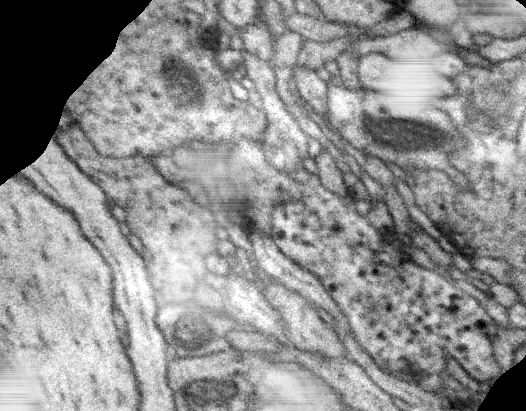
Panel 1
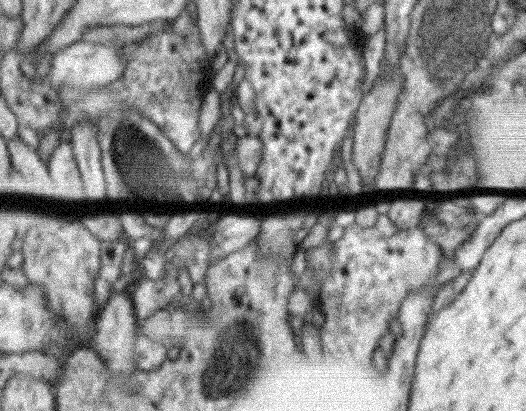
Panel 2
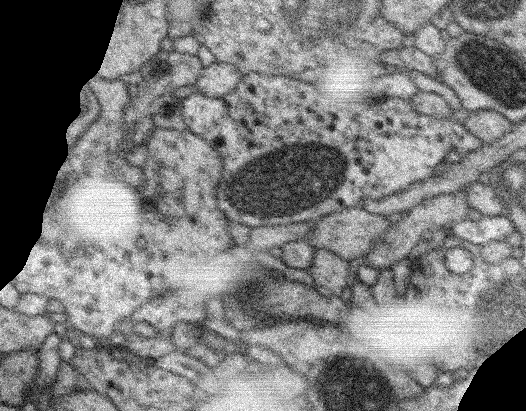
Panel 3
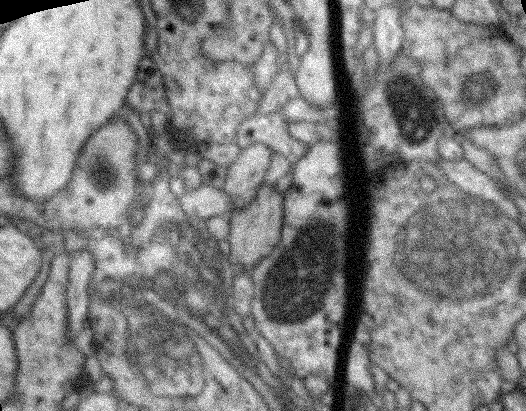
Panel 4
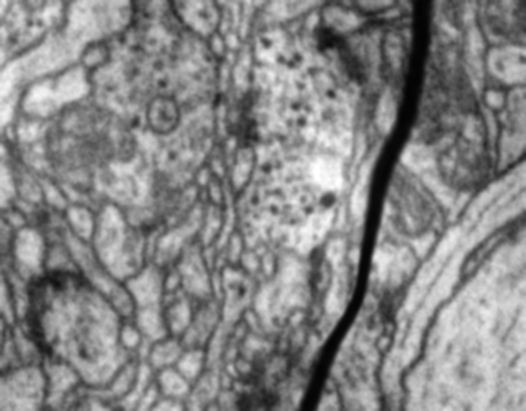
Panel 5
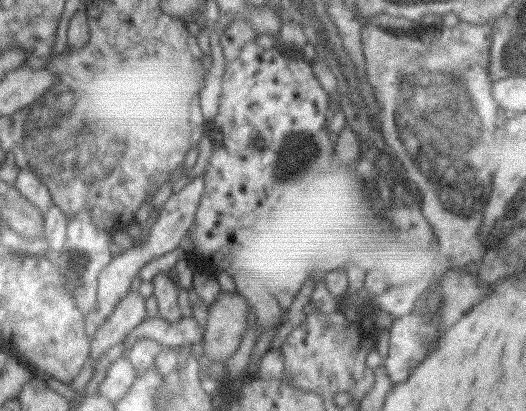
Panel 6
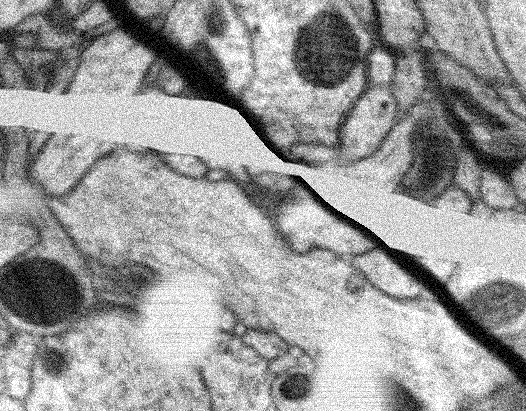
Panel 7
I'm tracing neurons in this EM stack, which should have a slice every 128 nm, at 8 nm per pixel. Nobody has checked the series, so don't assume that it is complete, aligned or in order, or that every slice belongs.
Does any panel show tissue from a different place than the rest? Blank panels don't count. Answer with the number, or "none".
7

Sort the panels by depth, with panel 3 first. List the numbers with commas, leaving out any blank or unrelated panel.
3, 4, 6, 5, 1, 2

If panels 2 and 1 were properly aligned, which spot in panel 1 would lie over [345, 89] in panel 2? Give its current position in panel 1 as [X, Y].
[373, 347]

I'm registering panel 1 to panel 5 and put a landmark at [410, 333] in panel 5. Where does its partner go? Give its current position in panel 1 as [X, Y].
[110, 242]

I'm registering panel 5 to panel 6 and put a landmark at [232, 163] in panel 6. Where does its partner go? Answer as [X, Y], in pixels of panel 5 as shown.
[263, 166]

